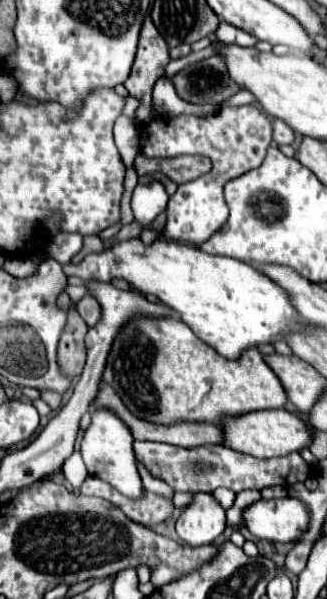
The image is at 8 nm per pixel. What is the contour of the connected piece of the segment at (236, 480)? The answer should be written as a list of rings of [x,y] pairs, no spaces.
[[[135,441],[135,455],[145,467],[161,477],[167,485],[175,487],[177,491],[205,491],[211,493],[217,487],[227,487],[235,493],[243,489],[257,489],[261,491],[263,487],[269,485],[291,485],[295,481],[305,481],[311,473],[311,469],[305,465],[299,453],[291,453],[289,457],[281,459],[257,459],[239,451],[233,451],[231,447],[225,445],[207,445],[203,449],[181,449],[173,447],[167,443],[151,443],[151,441]]]

